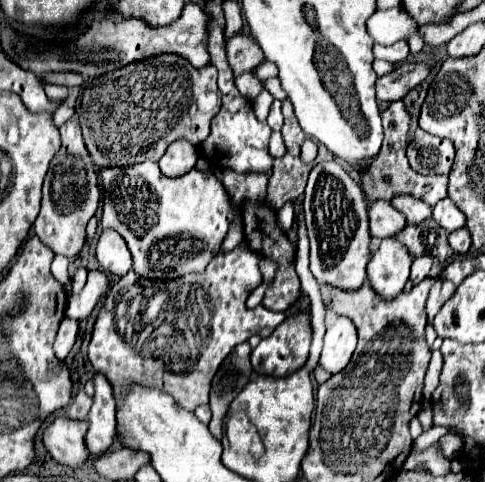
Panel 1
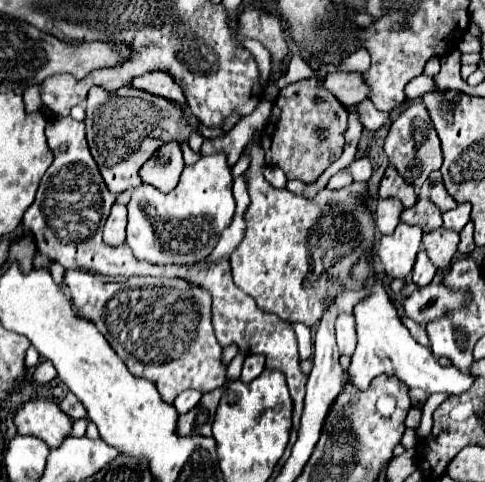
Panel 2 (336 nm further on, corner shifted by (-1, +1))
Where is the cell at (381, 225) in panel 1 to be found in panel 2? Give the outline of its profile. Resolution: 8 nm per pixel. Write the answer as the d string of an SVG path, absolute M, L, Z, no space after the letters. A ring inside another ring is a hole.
M379 199L375 209L375 223L381 235L389 235L401 221L403 205L399 199Z

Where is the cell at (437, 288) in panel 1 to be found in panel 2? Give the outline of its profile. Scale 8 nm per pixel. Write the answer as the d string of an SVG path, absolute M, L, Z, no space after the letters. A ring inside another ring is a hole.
M441 227L437 231L423 233L423 245L427 249L431 263L435 263L435 267L439 267L441 271L447 271L451 265L451 259L457 253L459 233Z

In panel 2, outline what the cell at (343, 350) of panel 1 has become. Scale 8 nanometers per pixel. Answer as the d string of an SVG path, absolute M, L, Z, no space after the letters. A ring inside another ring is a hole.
M339 315L335 329L337 329L339 353L351 357L355 351L355 319L353 319L353 315Z

